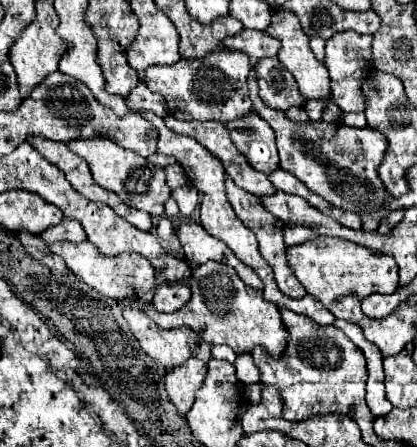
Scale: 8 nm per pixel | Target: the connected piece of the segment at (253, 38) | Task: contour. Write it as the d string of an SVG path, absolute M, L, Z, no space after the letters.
M242 29L238 35L226 37L224 45L228 49L242 51L250 55L252 59L262 59L262 57L274 57L278 53L280 41L264 31L246 31Z

